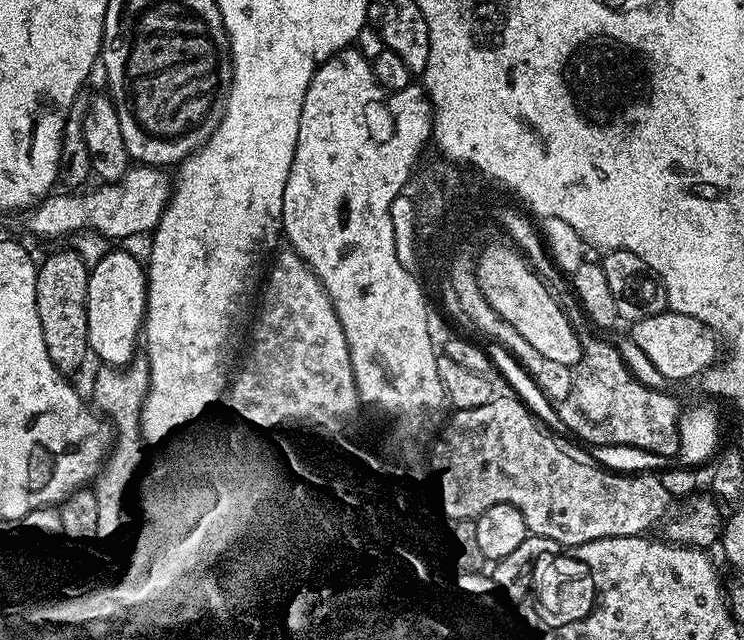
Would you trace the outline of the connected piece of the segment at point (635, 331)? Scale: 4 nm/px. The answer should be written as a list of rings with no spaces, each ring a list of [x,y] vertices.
[[[665,310],[650,318],[642,318],[631,325],[631,340],[646,353],[646,358],[654,362],[654,367],[670,382],[688,380],[691,376],[699,377],[717,363],[716,344],[718,337],[698,318],[690,314]]]

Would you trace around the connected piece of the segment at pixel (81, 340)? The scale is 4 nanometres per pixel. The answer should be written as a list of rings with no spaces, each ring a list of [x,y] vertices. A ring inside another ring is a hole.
[[[75,249],[52,253],[39,263],[35,280],[35,302],[39,322],[51,361],[65,374],[73,374],[89,357],[88,346],[88,274],[89,267]]]

